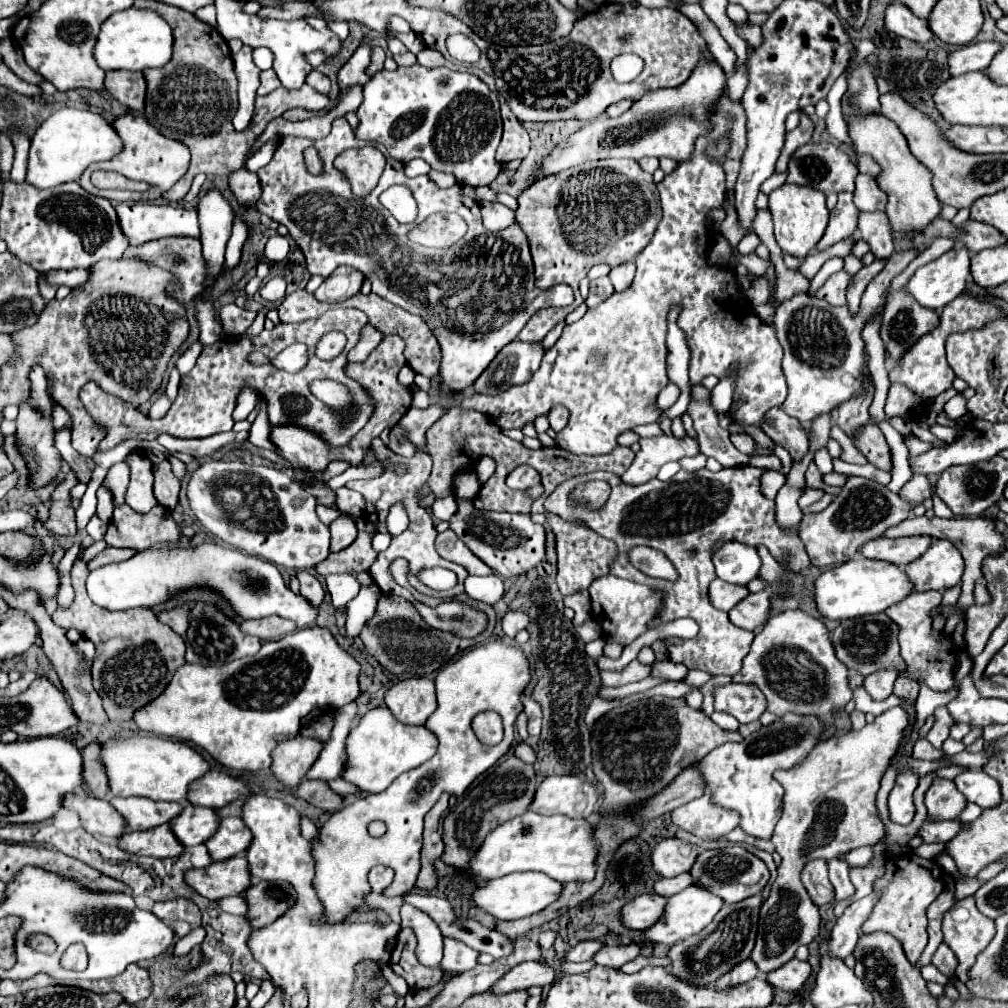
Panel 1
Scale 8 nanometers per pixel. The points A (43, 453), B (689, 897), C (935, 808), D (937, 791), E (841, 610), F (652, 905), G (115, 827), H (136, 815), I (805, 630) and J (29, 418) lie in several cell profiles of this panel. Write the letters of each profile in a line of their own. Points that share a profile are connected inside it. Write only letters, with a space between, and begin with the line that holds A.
A J
B
C D
E
F
G
H
I

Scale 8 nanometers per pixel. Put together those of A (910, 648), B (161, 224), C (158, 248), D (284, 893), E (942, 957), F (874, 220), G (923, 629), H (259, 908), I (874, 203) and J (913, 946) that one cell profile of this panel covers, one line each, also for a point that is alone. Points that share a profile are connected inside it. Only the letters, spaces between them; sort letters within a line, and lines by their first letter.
A G
B
C
D H
E
F
I
J

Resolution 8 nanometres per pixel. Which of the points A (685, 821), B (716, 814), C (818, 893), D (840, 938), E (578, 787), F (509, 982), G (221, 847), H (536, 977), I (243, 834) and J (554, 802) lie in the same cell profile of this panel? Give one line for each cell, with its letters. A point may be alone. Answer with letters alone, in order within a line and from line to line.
A B
C
D
E J
F H
G I

